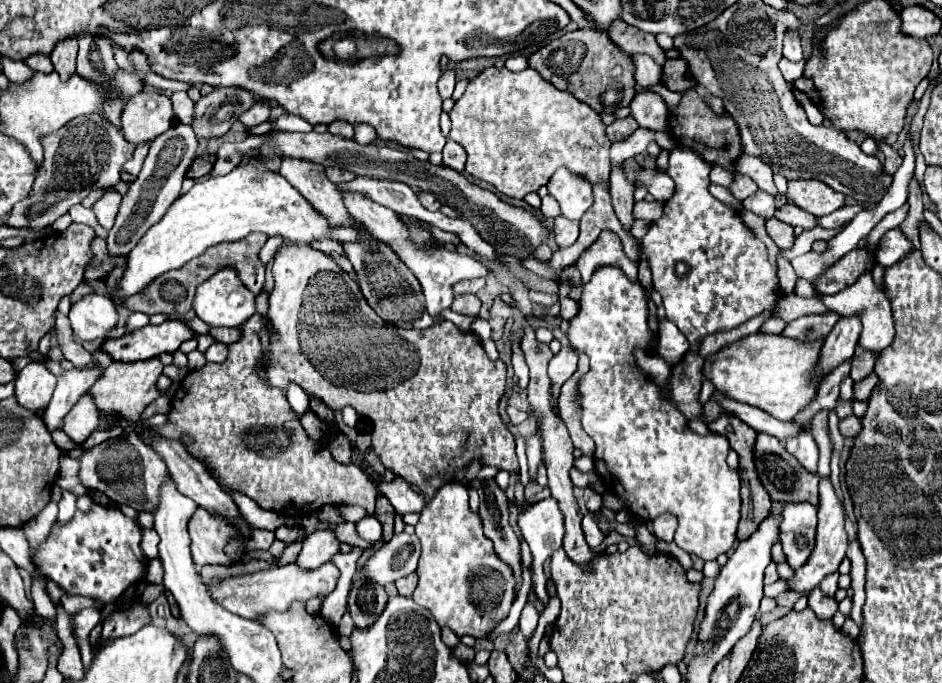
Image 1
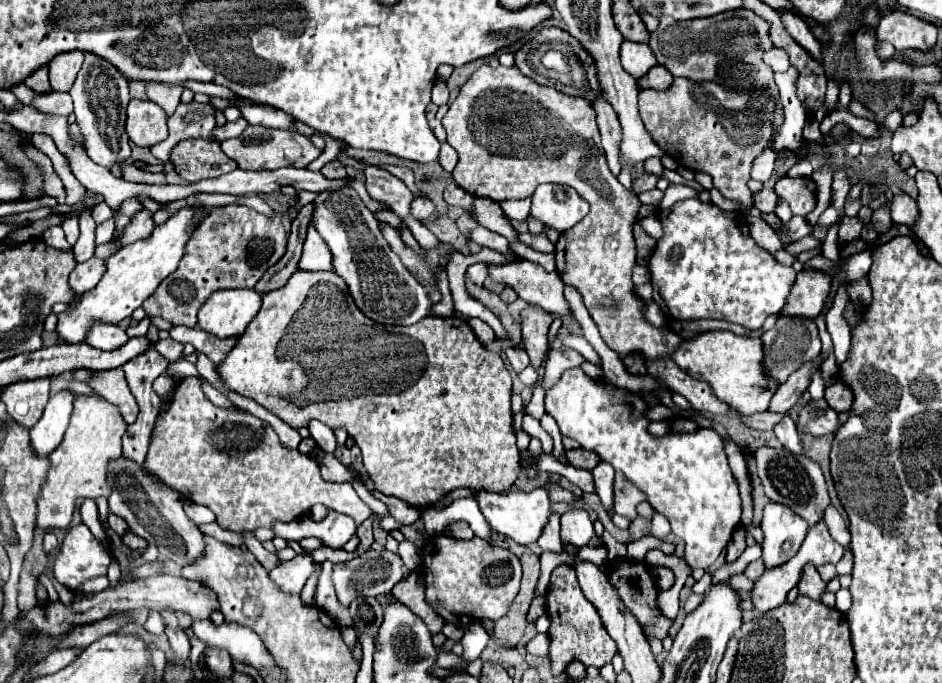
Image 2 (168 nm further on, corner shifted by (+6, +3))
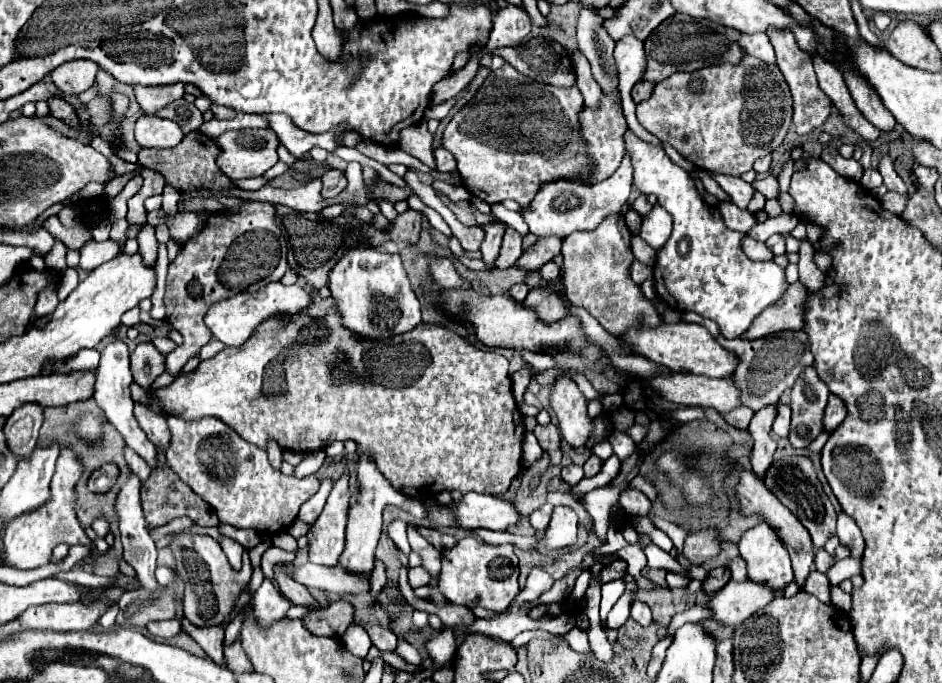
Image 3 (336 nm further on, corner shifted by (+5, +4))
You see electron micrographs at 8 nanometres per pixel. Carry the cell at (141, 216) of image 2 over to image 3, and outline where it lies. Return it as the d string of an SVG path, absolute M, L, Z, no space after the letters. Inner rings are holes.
M146 224L146 226L138 232L138 244L140 244L140 256L142 256L142 260L146 260L146 264L156 264L158 240L156 240L156 236L154 236L154 226Z

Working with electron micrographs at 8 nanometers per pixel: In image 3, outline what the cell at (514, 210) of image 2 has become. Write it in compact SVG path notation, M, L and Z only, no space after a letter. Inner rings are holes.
M493 204L491 211L497 219L514 228L522 237L529 233L529 228L519 211L508 210L502 204Z

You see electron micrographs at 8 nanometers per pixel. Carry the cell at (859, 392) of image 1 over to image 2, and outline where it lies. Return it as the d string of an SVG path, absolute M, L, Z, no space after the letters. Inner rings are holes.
M835 381L833 385L829 385L825 389L825 401L829 403L829 407L833 407L837 413L841 411L849 411L851 409L851 403L853 403L853 393L849 389L847 383L843 381Z

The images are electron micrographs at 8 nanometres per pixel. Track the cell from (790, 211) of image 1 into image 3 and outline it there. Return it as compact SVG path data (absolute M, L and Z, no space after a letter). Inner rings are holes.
M708 172L708 174L718 182L720 188L724 188L724 192L732 198L732 202L738 208L747 209L748 202L752 200L752 196L756 192L748 182L744 182L742 178L736 178L736 176L718 176L718 174L712 174L712 172Z

